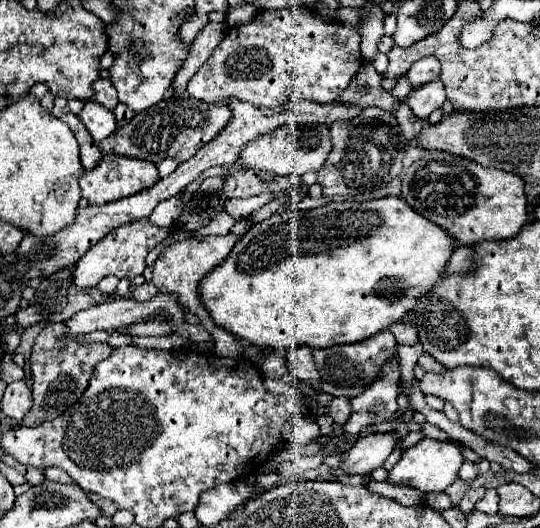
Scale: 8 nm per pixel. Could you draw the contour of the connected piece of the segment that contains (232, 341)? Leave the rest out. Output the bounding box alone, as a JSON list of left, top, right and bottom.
[153,234,241,356]

